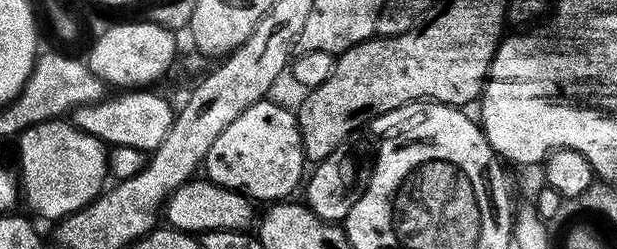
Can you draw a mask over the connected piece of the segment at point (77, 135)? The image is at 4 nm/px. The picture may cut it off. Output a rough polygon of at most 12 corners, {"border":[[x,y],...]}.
{"border":[[66,120],[21,131],[20,190],[40,217],[107,185],[101,138]]}

